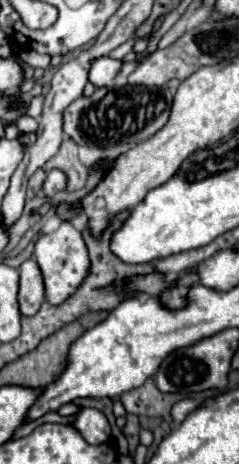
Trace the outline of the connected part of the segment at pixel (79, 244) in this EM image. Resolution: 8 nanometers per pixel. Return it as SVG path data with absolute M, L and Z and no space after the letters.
M62 222L58 230L52 234L40 236L36 242L34 258L44 274L44 286L46 286L46 300L50 304L62 304L68 296L72 296L78 286L84 282L84 278L90 272L90 258L88 258L88 248L84 244L84 238L80 230L76 230L70 222Z

